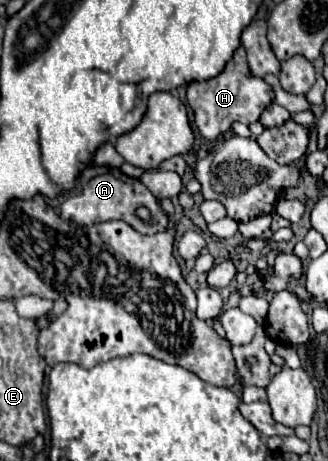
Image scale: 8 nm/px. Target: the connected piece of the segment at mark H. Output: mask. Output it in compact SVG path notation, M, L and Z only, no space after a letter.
M237 48L221 74L203 82L191 82L187 86L187 102L195 112L195 126L205 140L211 142L217 136L229 132L233 122L257 122L263 110L273 102L273 88L263 78L249 78L247 72L249 68L245 60L245 50Z

